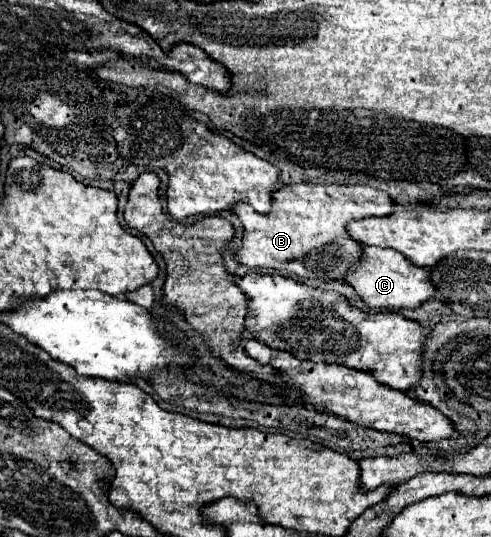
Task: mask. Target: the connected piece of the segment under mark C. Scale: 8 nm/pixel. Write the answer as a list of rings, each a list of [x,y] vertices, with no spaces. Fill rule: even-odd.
[[[364,246],[364,256],[360,256],[360,264],[344,276],[344,282],[350,284],[362,302],[370,308],[416,308],[420,302],[434,296],[436,288],[430,284],[430,272],[424,268],[418,268],[404,260],[404,256],[392,248],[380,248],[380,246]]]

